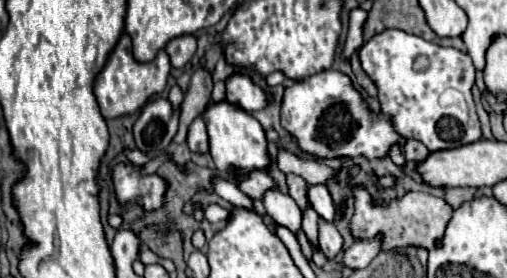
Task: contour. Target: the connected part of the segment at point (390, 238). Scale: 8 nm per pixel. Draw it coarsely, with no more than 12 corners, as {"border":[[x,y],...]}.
{"border":[[365,185],[353,195],[355,241],[381,235],[381,251],[443,239],[453,207],[405,191],[375,205]]}

